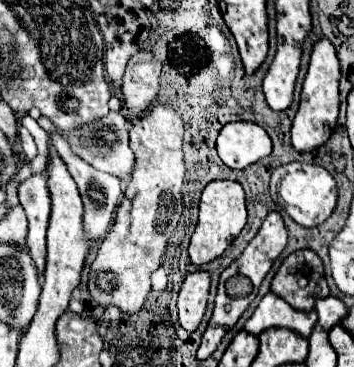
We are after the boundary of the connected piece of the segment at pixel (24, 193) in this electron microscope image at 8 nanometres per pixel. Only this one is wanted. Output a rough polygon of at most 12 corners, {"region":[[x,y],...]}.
{"region":[[47,171],[19,187],[29,219],[27,249],[39,275],[45,267],[45,233],[51,213]]}

